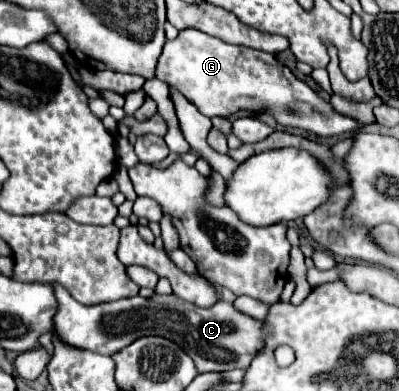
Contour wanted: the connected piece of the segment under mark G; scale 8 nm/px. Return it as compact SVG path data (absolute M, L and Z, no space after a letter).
M194 28L182 30L176 40L164 44L156 76L176 86L208 118L230 116L236 110L262 112L274 116L280 126L302 128L322 138L350 134L362 128L358 120L336 112L328 100L320 98L304 80L296 78L274 54L234 46Z

